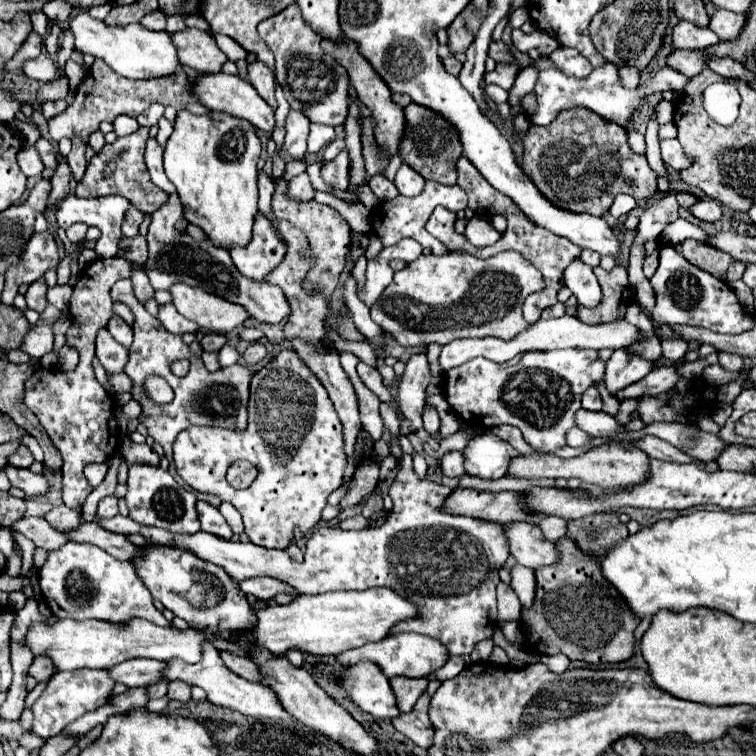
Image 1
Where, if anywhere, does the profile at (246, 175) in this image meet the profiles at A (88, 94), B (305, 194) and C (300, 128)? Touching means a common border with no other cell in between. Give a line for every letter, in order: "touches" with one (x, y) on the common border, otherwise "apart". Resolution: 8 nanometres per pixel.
A: touches (193, 113)
B: apart
C: apart

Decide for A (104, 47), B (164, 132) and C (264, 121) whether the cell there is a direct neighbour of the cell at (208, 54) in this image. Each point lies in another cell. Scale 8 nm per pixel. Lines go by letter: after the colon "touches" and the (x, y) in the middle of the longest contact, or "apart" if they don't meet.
A: touches (176, 49)
B: apart
C: touches (210, 73)

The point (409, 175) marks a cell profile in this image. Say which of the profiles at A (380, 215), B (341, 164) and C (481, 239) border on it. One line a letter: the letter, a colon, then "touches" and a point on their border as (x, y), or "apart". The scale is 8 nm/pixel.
A: touches (416, 194)
B: apart
C: apart

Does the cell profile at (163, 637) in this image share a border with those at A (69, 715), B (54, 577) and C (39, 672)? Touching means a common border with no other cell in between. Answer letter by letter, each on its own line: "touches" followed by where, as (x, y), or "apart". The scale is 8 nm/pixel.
A: touches (80, 668)
B: touches (116, 622)
C: touches (47, 658)

